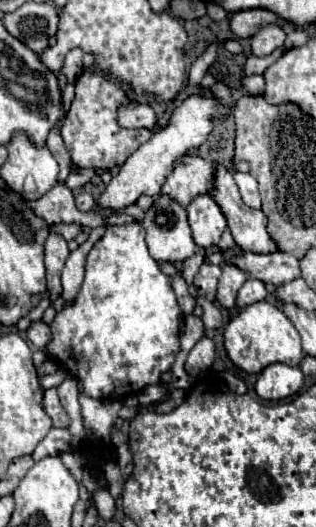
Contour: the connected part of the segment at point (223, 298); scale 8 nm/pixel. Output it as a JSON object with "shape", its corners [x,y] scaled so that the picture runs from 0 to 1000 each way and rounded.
{"shape":[[[709,499],[703,526],[690,533],[690,556],[684,556],[690,575],[715,586],[734,586],[747,579],[747,556],[772,541],[778,529],[785,529],[785,518],[772,510],[759,510],[734,499]]]}

